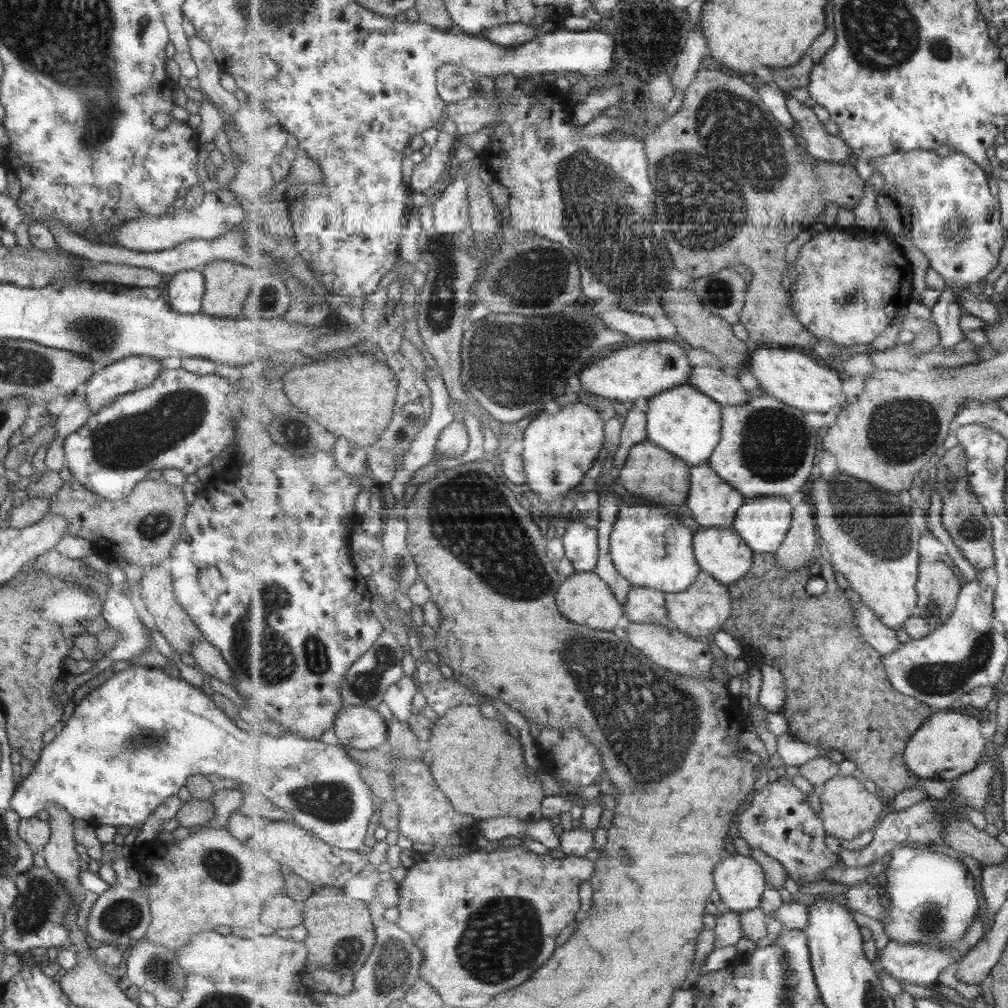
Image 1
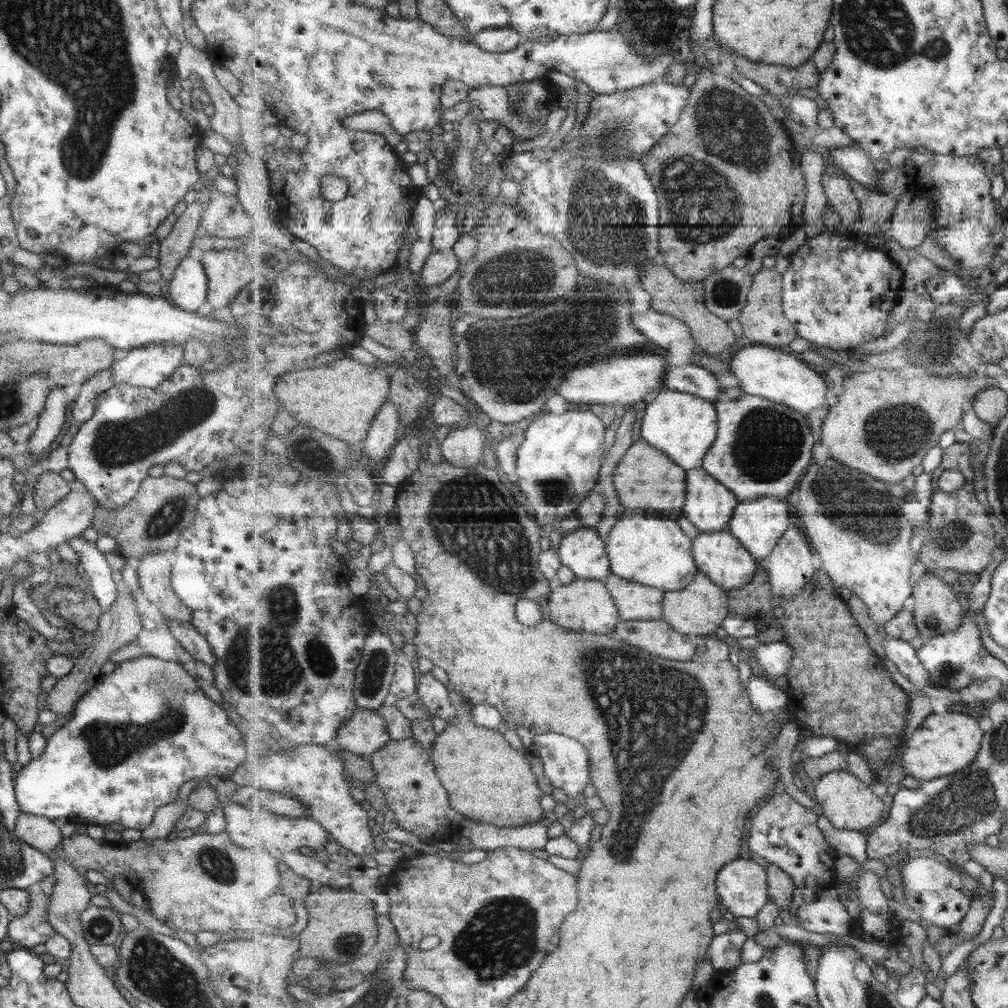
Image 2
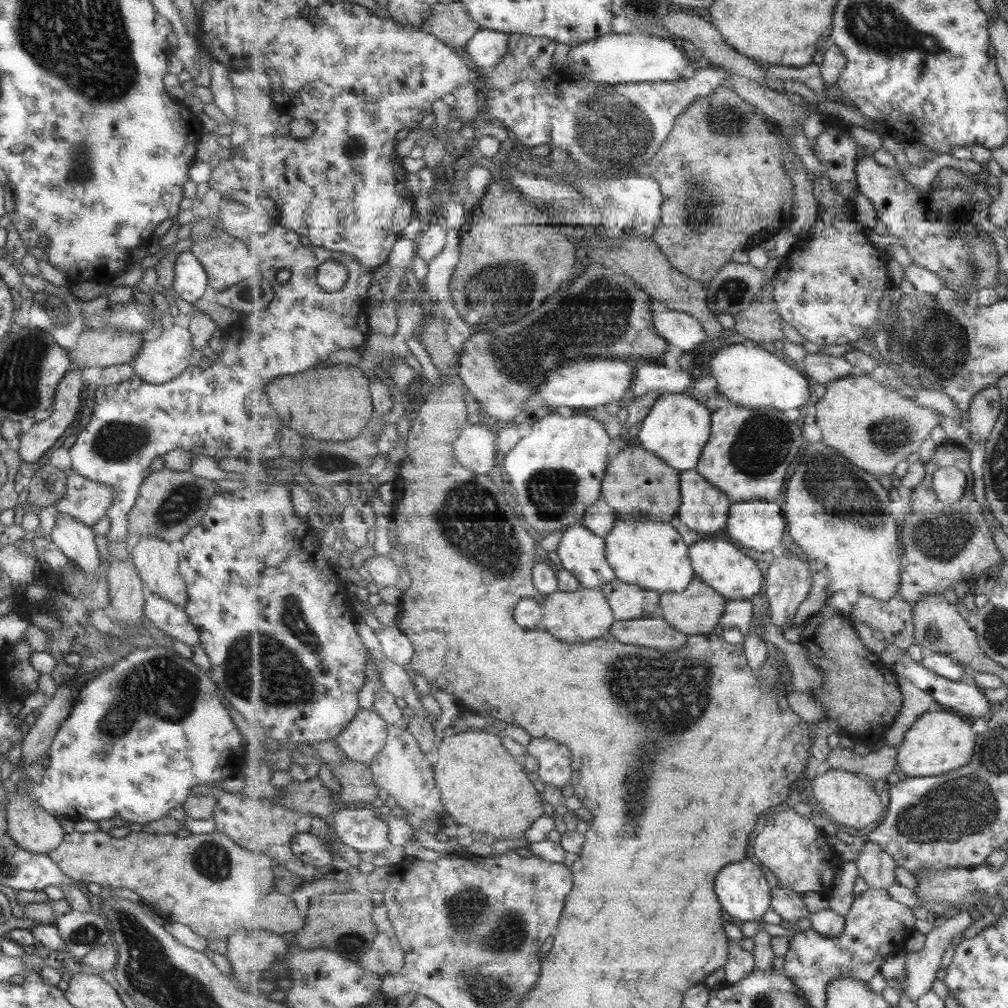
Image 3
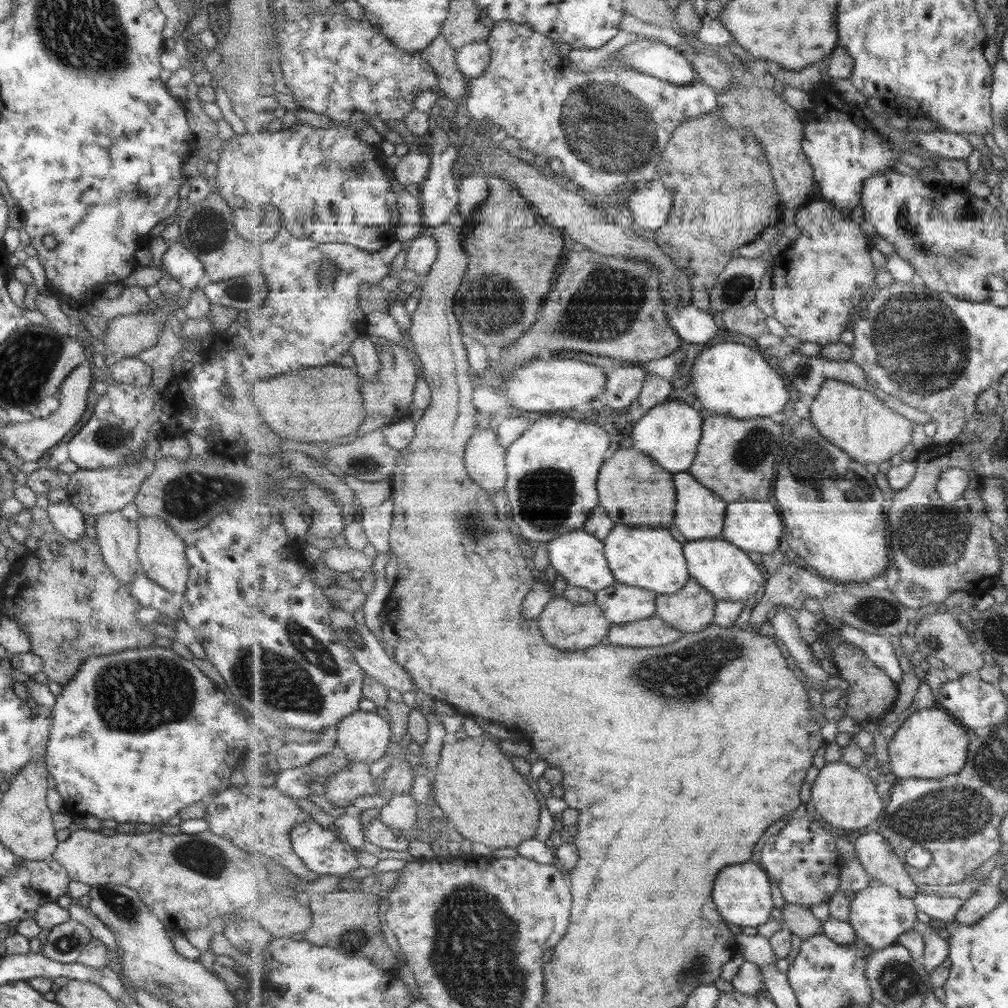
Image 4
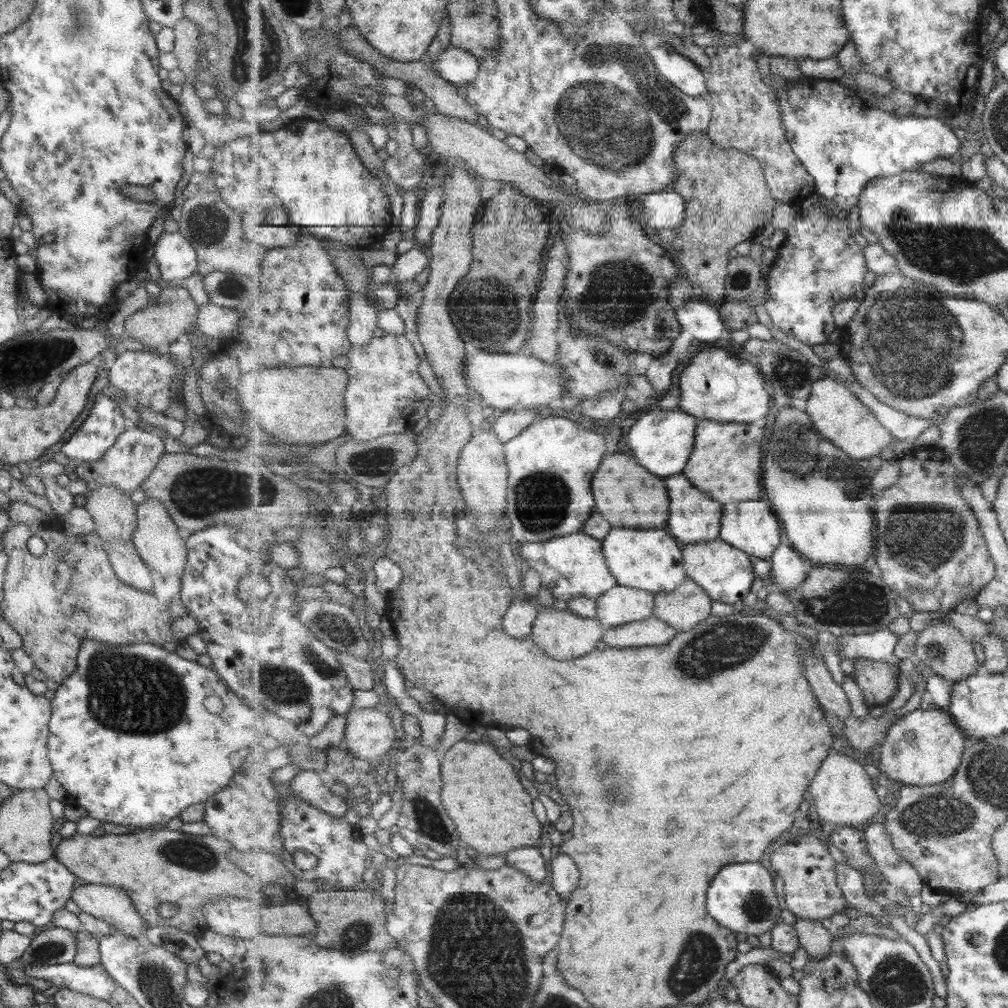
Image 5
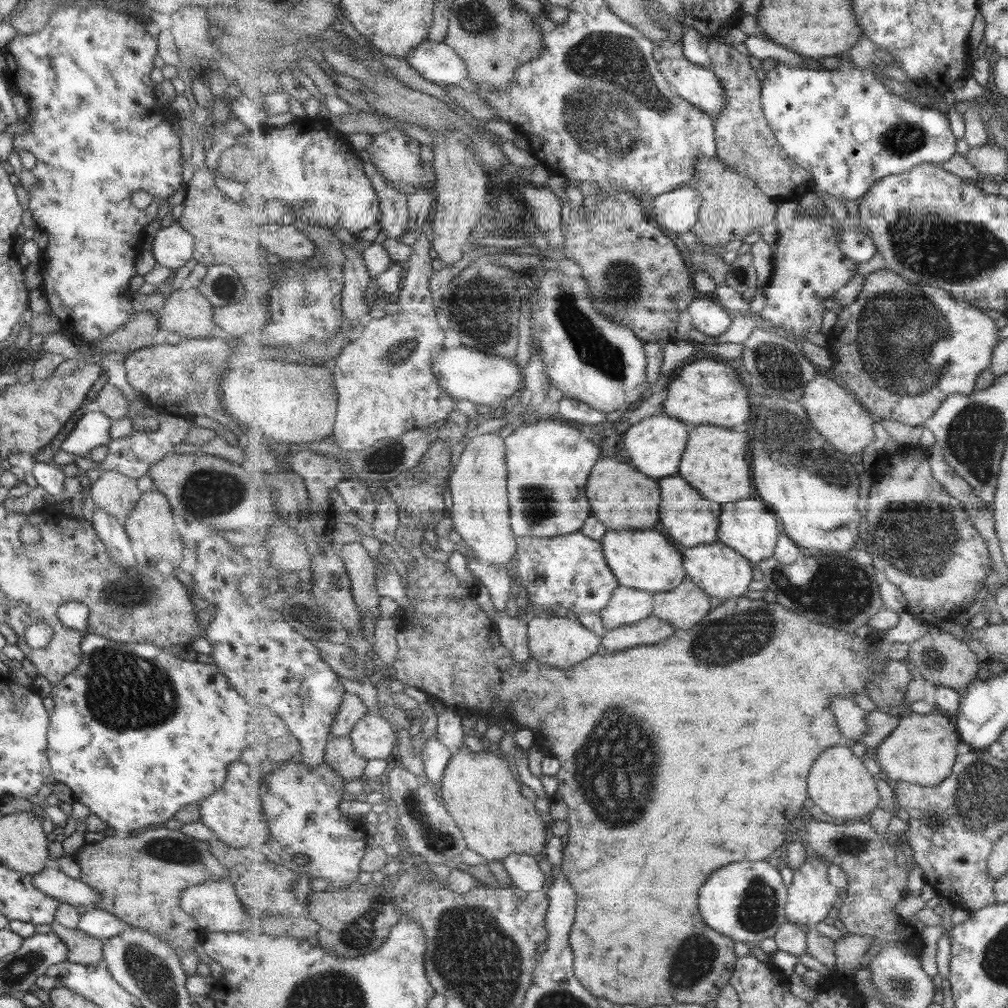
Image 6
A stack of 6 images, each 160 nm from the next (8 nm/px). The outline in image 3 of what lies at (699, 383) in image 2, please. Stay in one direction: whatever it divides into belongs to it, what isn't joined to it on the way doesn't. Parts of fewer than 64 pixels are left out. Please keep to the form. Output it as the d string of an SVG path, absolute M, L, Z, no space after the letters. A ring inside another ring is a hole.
M664 364L641 365L634 374L629 391L635 398L647 392L663 395L665 393L687 393L695 384L694 376L688 370L671 370Z

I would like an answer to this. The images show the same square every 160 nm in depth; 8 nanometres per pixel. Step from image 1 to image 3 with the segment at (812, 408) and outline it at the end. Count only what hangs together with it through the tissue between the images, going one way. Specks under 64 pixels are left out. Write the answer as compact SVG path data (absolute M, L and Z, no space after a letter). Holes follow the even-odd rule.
M743 342L727 344L712 358L710 364L712 375L716 378L718 392L722 401L739 404L743 408L759 409L761 407L785 412L797 412L811 398L811 380L807 380L795 367L779 360L777 355L769 354L767 349L747 348Z

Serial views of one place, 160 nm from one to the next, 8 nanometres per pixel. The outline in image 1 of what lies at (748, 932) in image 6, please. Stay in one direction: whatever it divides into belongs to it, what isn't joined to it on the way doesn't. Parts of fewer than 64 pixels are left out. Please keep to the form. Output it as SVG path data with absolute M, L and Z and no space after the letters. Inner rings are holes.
M736 852L716 866L714 880L722 902L739 914L757 909L768 885L759 861Z

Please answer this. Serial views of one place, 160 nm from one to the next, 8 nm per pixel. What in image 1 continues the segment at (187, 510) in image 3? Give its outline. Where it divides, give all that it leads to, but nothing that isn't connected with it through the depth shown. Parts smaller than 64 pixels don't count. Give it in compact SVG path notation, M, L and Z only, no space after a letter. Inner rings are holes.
M147 478L137 482L131 494L117 502L111 503L93 495L74 480L64 482L48 502L49 513L66 518L66 536L80 536L105 549L119 546L119 558L123 556L127 562L139 566L151 564L151 567L167 564L189 507L181 487L171 486L161 479Z

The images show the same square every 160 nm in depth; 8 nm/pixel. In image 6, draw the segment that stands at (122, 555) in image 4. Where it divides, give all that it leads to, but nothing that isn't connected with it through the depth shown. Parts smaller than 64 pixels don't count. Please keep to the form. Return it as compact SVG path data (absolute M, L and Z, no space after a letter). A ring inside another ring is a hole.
M115 470L102 472L91 483L89 494L95 507L102 508L107 514L123 522L140 498L137 482Z

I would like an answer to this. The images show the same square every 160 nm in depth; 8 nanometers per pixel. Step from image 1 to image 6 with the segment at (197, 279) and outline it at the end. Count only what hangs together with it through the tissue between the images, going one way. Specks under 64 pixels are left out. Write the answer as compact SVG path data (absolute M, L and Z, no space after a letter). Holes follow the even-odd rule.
M174 222L167 228L160 228L151 243L151 254L160 266L173 273L192 258L194 238Z

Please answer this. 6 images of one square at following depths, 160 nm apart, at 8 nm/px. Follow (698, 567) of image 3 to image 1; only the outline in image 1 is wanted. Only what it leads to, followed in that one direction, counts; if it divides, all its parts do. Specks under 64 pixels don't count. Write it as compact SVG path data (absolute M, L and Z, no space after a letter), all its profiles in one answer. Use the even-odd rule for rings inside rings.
M703 527L694 535L694 550L702 570L716 577L723 584L735 584L753 568L754 551L739 536L739 533L726 527Z

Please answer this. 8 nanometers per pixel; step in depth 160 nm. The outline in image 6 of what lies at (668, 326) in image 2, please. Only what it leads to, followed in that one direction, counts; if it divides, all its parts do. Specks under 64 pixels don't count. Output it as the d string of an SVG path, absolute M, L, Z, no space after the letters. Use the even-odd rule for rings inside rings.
M707 295L697 297L690 304L687 313L696 330L715 338L730 329L734 317L718 300Z

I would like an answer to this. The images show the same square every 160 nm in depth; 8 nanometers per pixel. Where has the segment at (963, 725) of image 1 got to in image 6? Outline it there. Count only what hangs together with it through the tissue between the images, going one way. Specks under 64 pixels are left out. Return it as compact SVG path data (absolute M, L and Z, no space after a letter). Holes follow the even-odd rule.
M908 712L901 716L898 727L877 747L883 776L925 786L941 784L953 772L957 760L957 746L962 742L958 728L951 728L947 714L922 715Z

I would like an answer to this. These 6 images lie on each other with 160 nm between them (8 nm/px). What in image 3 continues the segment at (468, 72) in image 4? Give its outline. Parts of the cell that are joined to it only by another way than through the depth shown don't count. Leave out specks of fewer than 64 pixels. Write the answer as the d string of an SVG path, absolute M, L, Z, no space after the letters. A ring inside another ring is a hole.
M482 28L469 41L464 53L475 69L490 71L507 54L509 37L510 33Z

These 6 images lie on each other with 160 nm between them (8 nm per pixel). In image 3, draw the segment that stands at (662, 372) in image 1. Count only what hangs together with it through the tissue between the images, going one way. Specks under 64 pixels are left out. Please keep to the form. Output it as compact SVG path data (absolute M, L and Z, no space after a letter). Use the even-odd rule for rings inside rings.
M593 360L563 366L547 374L545 384L540 384L537 396L533 400L543 402L545 406L571 406L571 408L595 408L609 404L611 400L623 398L633 384L634 374L639 367L631 360Z

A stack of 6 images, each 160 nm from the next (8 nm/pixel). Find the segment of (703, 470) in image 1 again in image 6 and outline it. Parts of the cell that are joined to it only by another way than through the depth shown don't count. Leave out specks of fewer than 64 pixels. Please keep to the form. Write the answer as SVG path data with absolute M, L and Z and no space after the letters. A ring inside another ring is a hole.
M680 475L661 480L661 522L665 532L683 549L697 547L701 544L713 544L719 540L720 516L722 504L703 498L687 480Z

